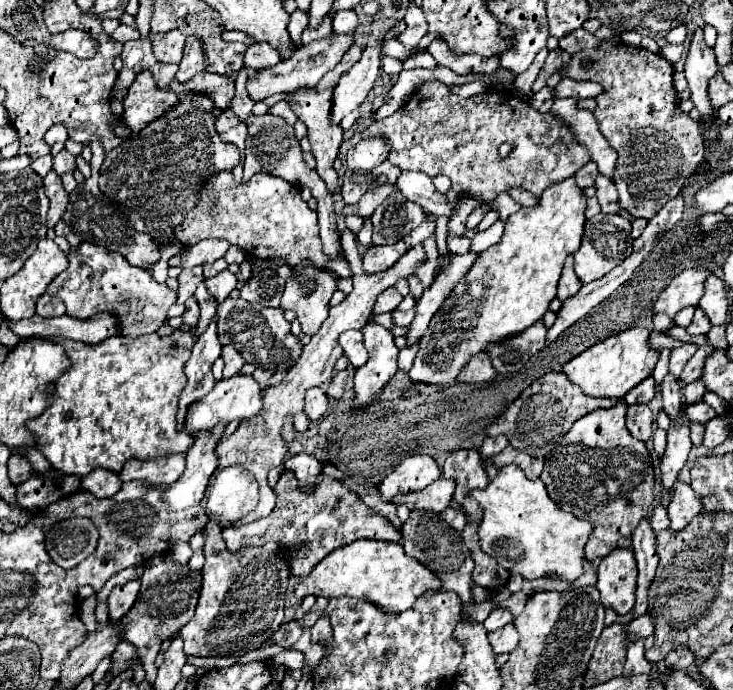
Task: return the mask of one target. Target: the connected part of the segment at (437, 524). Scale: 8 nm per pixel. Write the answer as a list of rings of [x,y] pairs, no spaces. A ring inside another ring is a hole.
[[[413,510],[409,520],[403,524],[403,548],[405,548],[407,556],[419,560],[423,566],[427,566],[441,580],[441,590],[453,590],[461,596],[463,602],[469,602],[471,584],[473,584],[473,580],[471,580],[473,560],[471,560],[469,550],[461,538],[461,532],[453,530],[435,512]]]

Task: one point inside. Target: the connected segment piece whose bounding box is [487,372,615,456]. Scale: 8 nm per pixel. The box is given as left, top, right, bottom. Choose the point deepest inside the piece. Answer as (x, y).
(536, 421)

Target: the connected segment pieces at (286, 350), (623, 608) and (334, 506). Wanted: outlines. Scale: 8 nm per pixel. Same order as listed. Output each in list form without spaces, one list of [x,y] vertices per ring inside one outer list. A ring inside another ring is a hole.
[[[231,300],[219,304],[217,310],[217,326],[219,326],[219,342],[233,344],[245,362],[273,372],[287,372],[301,354],[303,344],[297,336],[291,334],[291,324],[285,320],[281,308],[265,308],[259,304],[249,304],[245,300]]]
[[[631,548],[611,550],[599,564],[597,588],[601,592],[601,604],[615,608],[617,614],[631,612],[635,604],[635,554]]]
[[[285,470],[273,490],[277,494],[277,504],[269,518],[257,520],[237,530],[223,532],[229,552],[241,552],[247,546],[259,548],[265,546],[267,542],[275,542],[279,550],[283,550],[283,558],[287,558],[287,564],[291,566],[291,576],[305,578],[317,566],[317,562],[321,562],[329,552],[355,540],[361,538],[375,538],[387,542],[401,540],[401,532],[397,528],[393,528],[379,514],[373,514],[371,508],[367,508],[355,492],[351,492],[347,486],[329,476],[323,474],[317,476],[313,490],[301,492],[295,474],[291,470]]]

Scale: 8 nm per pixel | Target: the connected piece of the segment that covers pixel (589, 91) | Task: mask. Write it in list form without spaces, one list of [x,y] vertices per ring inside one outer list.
[[[563,78],[557,86],[555,86],[555,98],[575,98],[575,100],[583,100],[583,98],[597,98],[599,94],[603,94],[603,86],[595,84],[595,82],[581,82],[581,80],[573,80],[573,78]]]

